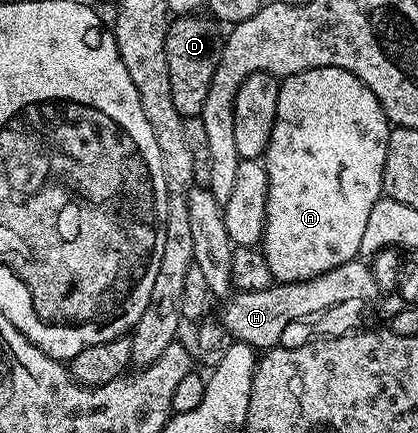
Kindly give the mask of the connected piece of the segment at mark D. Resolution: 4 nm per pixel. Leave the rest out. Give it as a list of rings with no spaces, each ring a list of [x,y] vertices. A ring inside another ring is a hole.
[[[179,17],[170,24],[167,33],[167,64],[169,65],[169,81],[173,93],[173,105],[177,113],[184,117],[202,116],[205,97],[209,93],[211,78],[225,42],[219,36],[220,24],[214,18],[195,19],[199,17]]]

